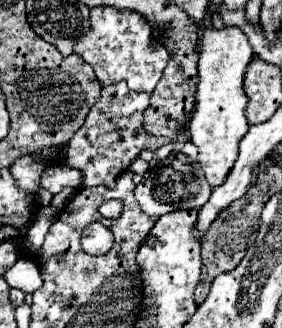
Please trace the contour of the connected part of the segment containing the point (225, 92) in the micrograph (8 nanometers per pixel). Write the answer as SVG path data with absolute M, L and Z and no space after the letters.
M207 25L201 33L199 55L199 85L197 85L197 109L189 121L191 141L199 149L199 165L211 187L225 183L229 171L239 157L239 141L245 137L249 123L245 119L247 95L243 93L243 75L253 59L253 49L247 35L239 27L217 29Z

